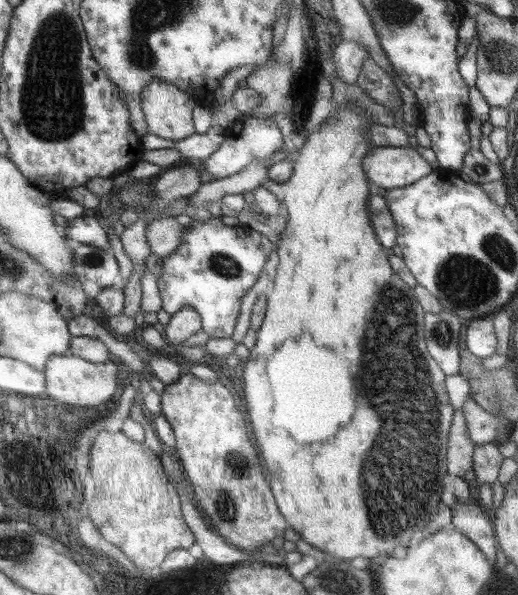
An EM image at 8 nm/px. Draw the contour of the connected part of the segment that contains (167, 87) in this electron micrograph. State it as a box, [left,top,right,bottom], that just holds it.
[141,78,200,141]

